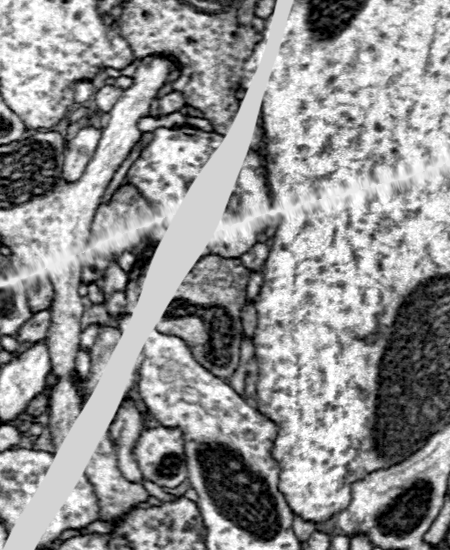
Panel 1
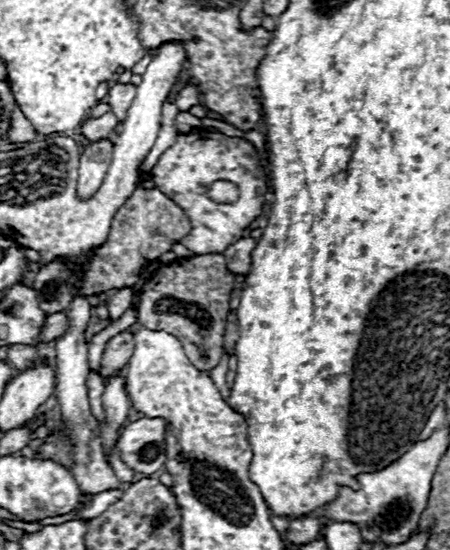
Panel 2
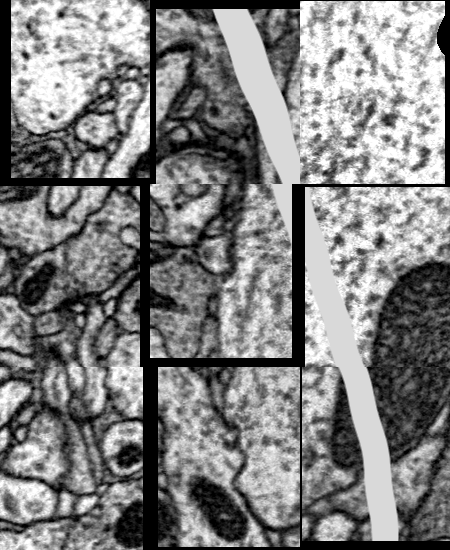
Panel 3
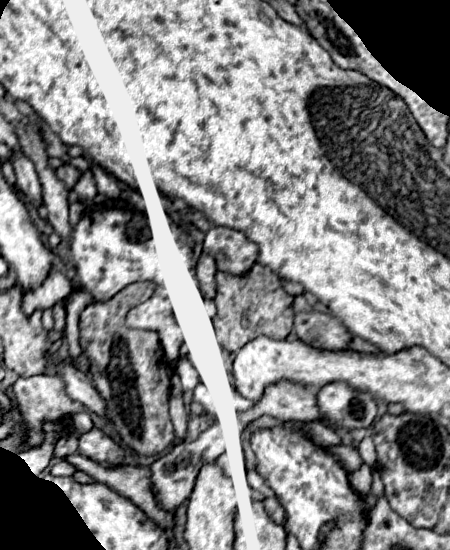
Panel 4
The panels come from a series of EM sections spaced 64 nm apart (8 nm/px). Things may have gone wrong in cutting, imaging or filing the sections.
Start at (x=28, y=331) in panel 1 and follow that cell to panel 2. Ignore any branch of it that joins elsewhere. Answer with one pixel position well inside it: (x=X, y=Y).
(x=56, y=325)

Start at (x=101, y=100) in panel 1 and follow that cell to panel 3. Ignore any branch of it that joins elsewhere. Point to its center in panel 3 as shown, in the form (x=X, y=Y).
(x=130, y=93)

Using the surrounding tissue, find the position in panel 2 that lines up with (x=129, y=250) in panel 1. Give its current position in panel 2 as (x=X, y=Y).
(x=142, y=261)

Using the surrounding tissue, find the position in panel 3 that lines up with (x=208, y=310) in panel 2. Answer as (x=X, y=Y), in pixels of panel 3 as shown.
(x=184, y=303)

